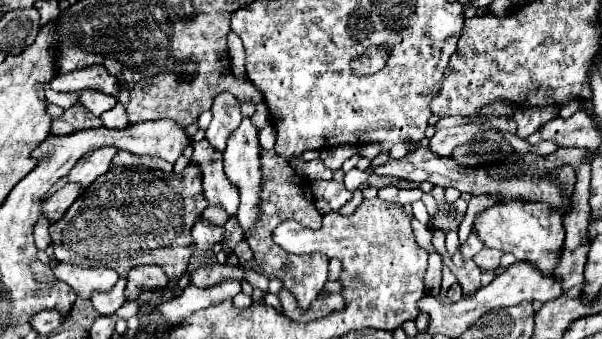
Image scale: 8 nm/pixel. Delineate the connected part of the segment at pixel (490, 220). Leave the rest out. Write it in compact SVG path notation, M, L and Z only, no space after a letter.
M524 199L500 201L498 205L488 207L486 211L478 213L474 219L472 231L476 231L484 247L510 253L516 259L532 261L546 273L552 273L556 269L558 251L564 245L564 227L562 227L560 207L552 209L546 203L524 201Z

